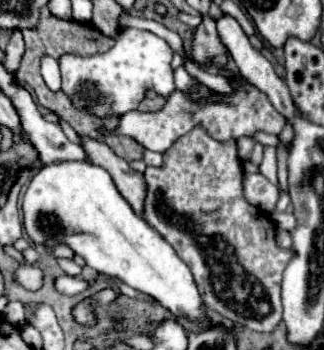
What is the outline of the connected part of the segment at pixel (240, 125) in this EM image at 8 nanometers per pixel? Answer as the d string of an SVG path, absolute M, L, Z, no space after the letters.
M234 77L234 81L236 81L236 87L232 87L232 93L218 95L220 97L218 101L202 99L202 103L198 103L192 99L190 93L182 93L176 89L166 97L166 105L156 113L130 111L130 113L122 115L116 133L132 137L142 147L146 147L150 151L160 151L160 153L164 153L178 137L182 137L196 125L202 125L206 129L206 133L218 141L232 141L232 139L238 141L240 137L254 137L258 131L264 131L270 135L280 135L288 121L282 113L278 113L272 107L266 93L262 93L252 83L248 83L240 77Z

